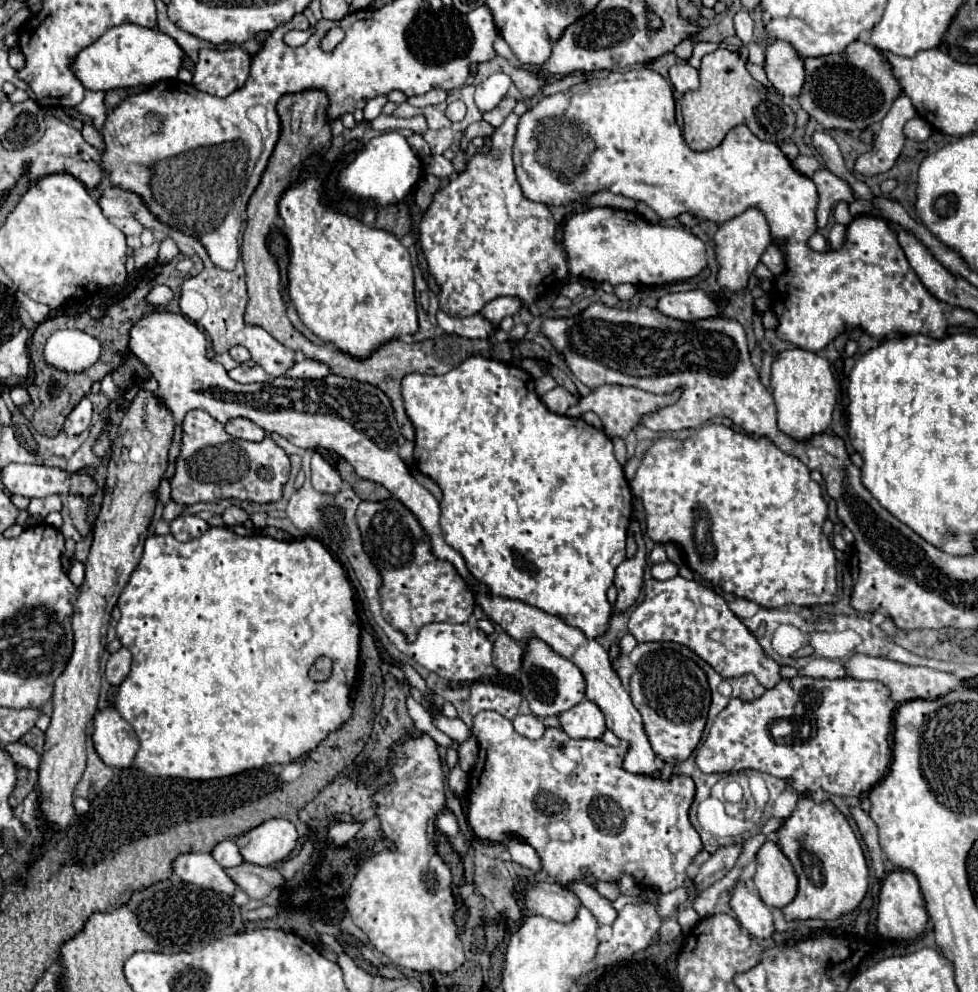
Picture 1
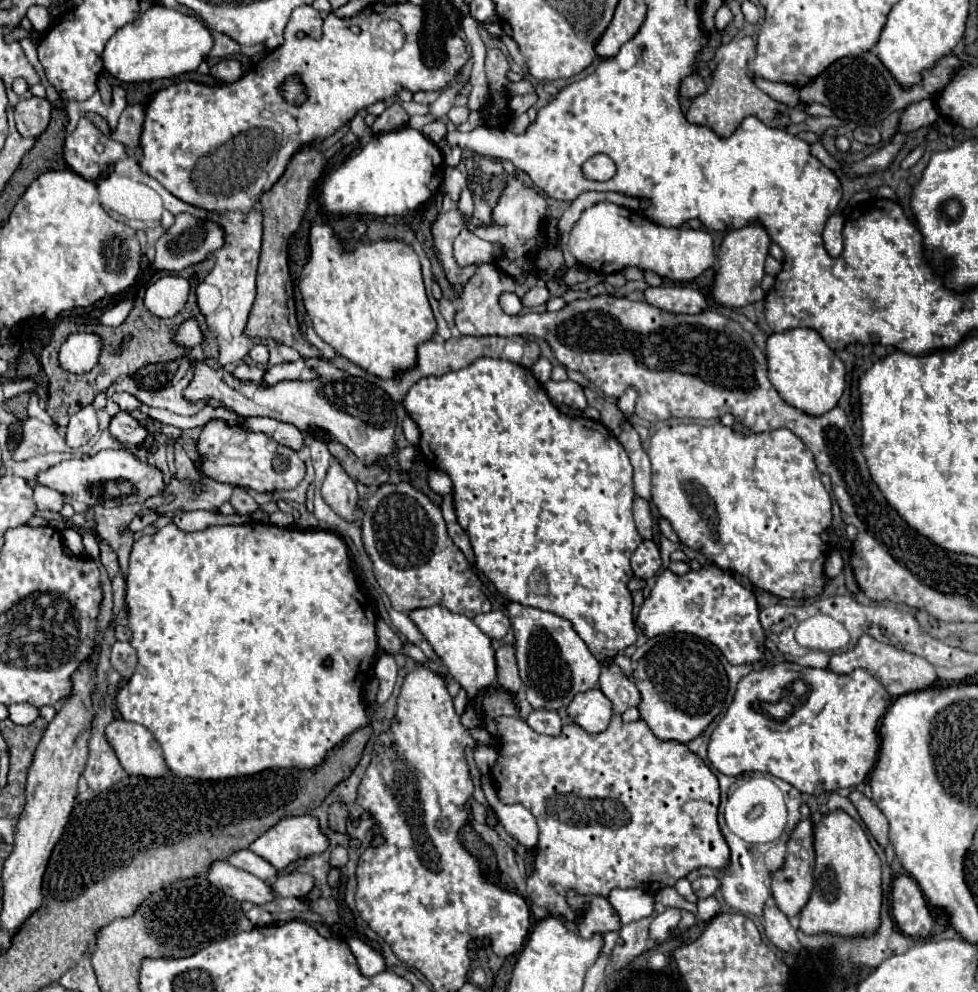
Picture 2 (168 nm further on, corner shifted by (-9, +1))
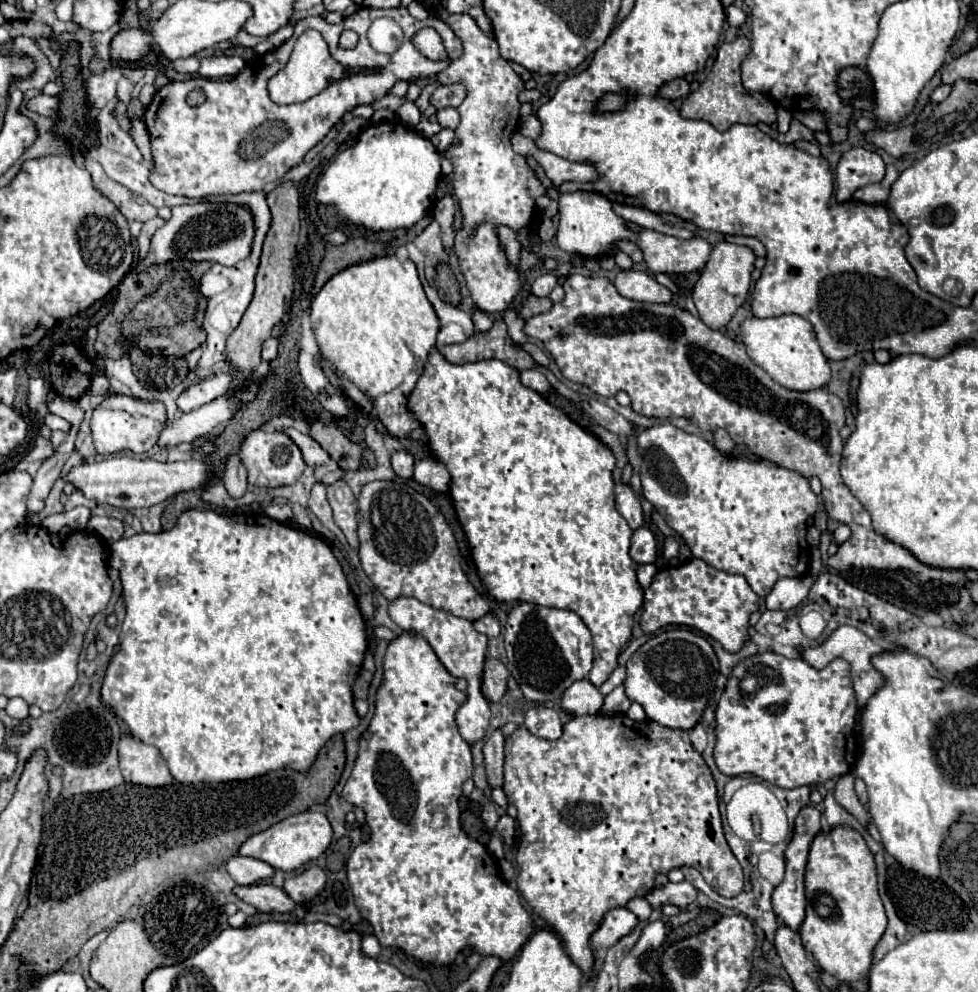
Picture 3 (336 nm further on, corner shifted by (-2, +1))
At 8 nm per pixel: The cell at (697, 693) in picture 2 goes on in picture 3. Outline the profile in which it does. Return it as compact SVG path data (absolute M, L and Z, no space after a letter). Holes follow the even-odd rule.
M671 628L647 640L627 660L625 694L645 708L649 720L667 728L691 730L701 720L711 690L715 688L715 672L719 672L719 662L713 646L693 630Z

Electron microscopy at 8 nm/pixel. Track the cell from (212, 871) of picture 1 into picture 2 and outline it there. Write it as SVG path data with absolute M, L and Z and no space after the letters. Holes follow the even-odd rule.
M214 860L210 864L208 880L238 902L250 900L250 902L262 906L274 898L268 882L230 866L226 860Z

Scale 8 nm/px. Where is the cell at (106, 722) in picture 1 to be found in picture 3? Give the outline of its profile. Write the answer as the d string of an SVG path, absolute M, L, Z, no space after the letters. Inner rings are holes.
M133 736L119 740L119 766L123 778L139 786L169 786L173 776L169 774L167 762L155 746L143 744Z

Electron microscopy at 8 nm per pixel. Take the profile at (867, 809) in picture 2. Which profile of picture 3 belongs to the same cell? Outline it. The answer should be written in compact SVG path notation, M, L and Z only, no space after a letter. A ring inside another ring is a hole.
M849 772L849 774L843 774L839 780L837 780L837 786L835 786L835 800L849 812L853 814L863 826L869 822L869 812L865 810L865 806L857 800L857 794L853 790L853 780L855 776Z

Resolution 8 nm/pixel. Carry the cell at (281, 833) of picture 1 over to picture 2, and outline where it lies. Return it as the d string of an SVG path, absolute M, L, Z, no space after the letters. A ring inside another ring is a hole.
M290 816L290 818L280 820L276 826L272 826L268 832L264 832L256 842L252 842L250 850L256 852L258 856L262 856L266 862L270 862L276 870L278 870L278 866L282 866L282 870L284 870L290 862L324 852L326 846L328 846L328 838L322 834L318 820L314 816Z

